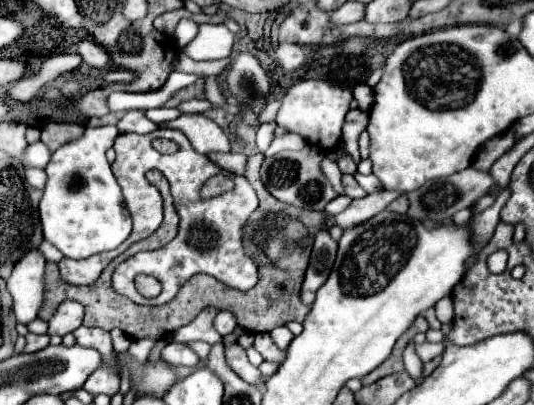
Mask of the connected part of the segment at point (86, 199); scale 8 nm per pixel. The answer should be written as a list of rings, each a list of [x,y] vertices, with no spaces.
[[[87,127],[83,137],[65,143],[45,167],[47,185],[39,203],[43,239],[55,245],[65,257],[85,259],[95,253],[119,247],[131,233],[131,217],[125,209],[121,187],[117,185],[105,151],[113,145],[117,127]]]

